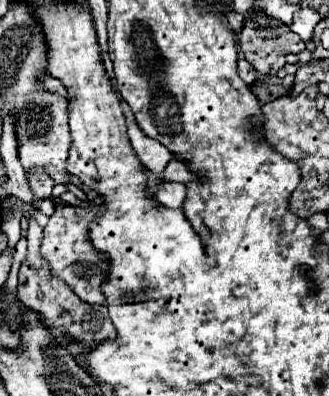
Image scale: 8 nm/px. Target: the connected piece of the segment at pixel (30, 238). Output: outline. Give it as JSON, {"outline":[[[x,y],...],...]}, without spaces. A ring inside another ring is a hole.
{"outline":[[[31,219],[31,225],[27,229],[27,257],[21,263],[21,267],[19,267],[19,287],[17,287],[19,301],[23,305],[27,305],[29,309],[41,313],[43,319],[45,319],[45,323],[49,327],[63,329],[73,341],[81,343],[83,347],[91,347],[91,343],[95,345],[99,341],[113,339],[117,333],[115,333],[115,327],[113,327],[113,323],[111,323],[111,319],[107,315],[107,307],[105,305],[89,305],[89,303],[83,303],[67,287],[67,283],[63,283],[61,279],[57,279],[57,277],[53,277],[49,273],[47,261],[39,253],[41,237],[43,237],[43,229],[37,225],[35,219]]]}

